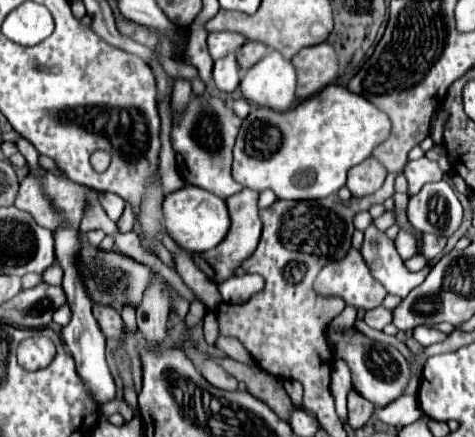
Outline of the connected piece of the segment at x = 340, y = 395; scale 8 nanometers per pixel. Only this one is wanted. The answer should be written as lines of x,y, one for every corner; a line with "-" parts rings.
337,359
331,375
331,393
335,397
337,415
341,421
347,421
347,393
351,391
351,371
343,359

